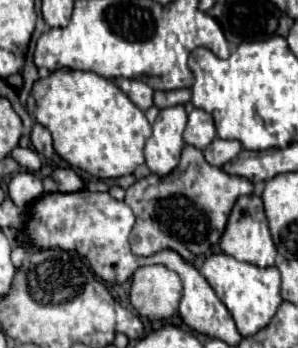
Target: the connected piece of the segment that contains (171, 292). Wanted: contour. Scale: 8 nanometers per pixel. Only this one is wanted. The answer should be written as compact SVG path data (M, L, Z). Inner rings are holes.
M163 264L141 266L131 276L131 306L149 320L171 318L181 300L179 276Z

